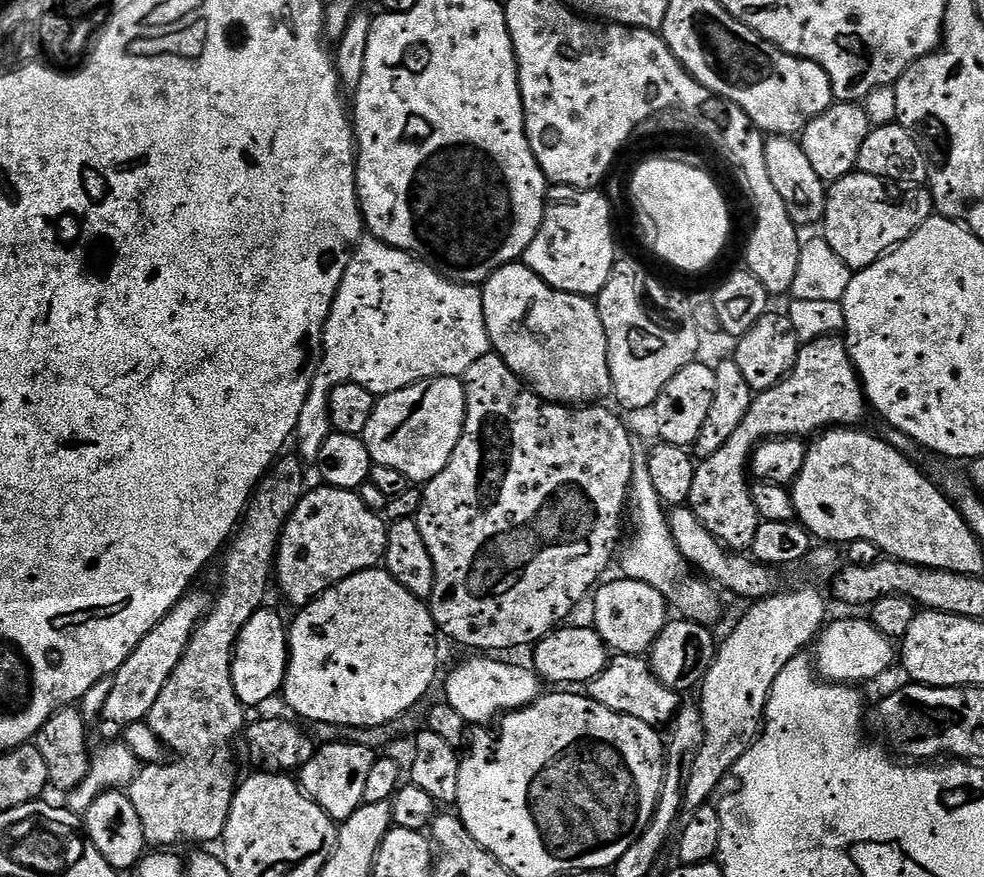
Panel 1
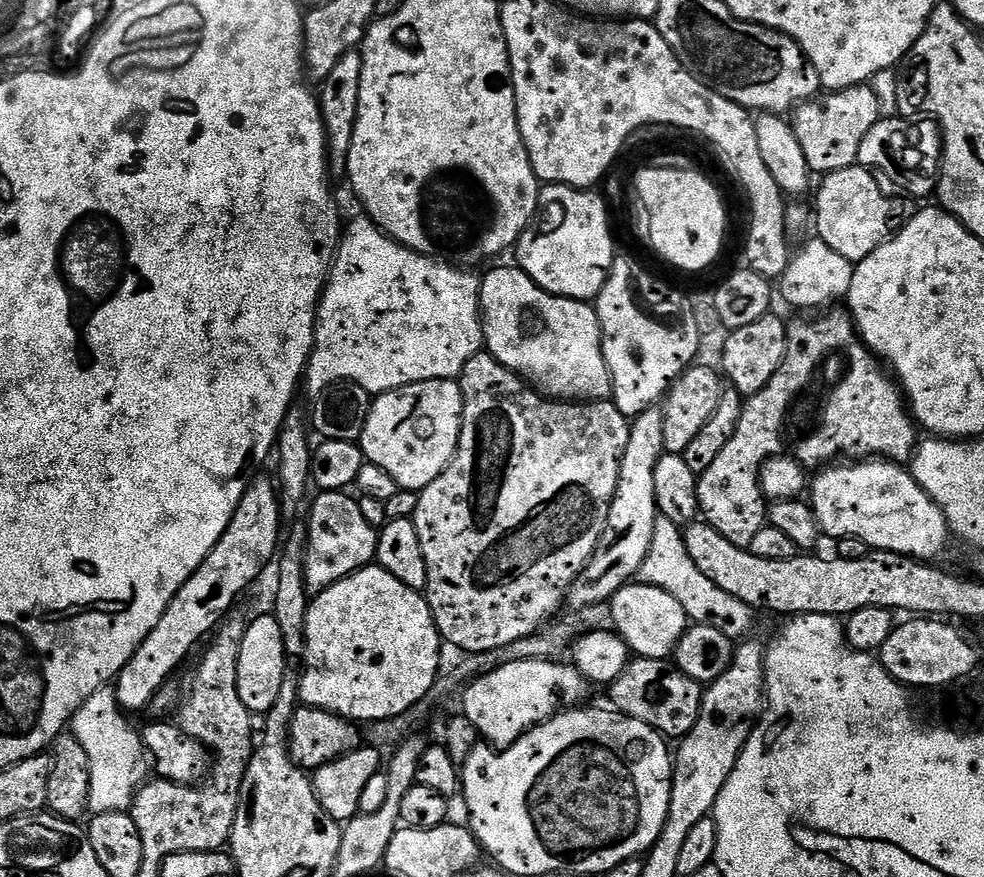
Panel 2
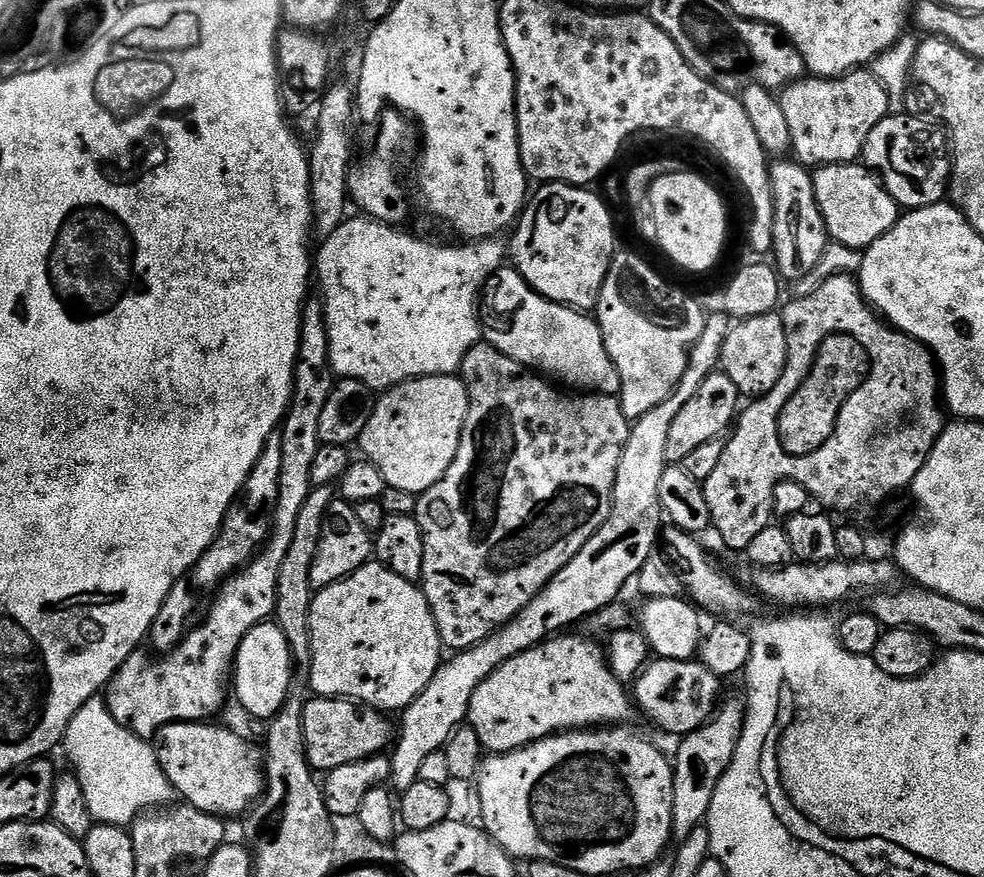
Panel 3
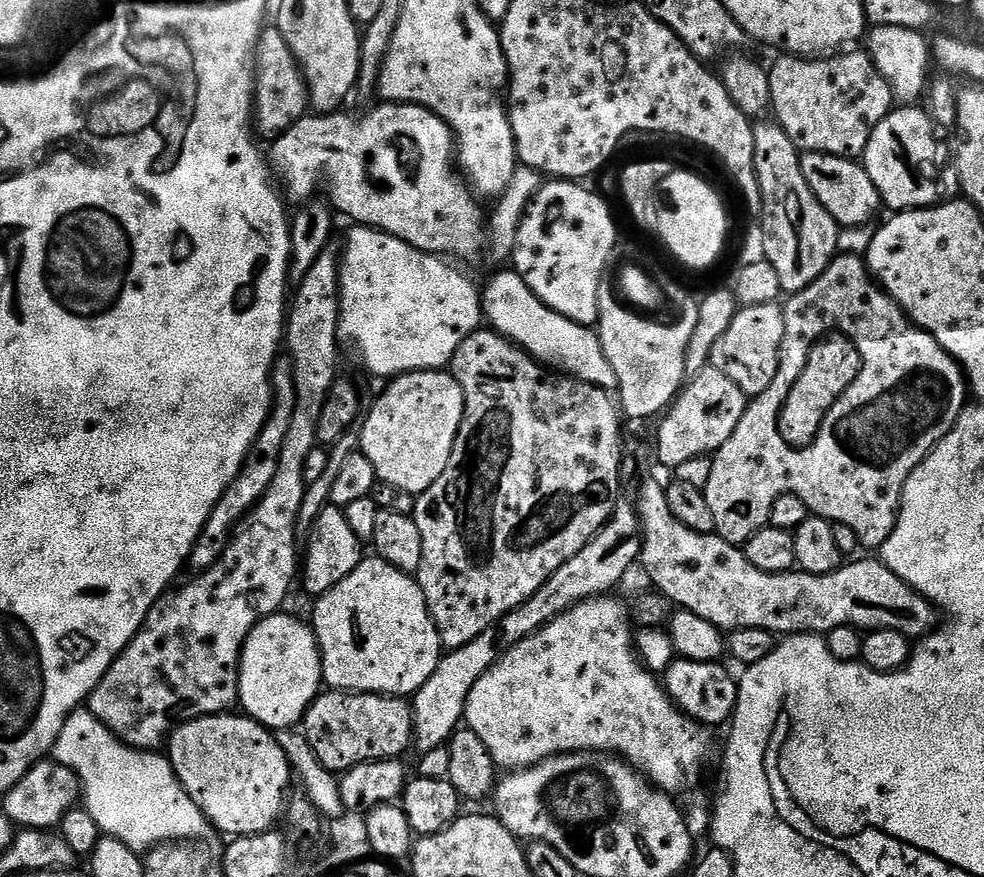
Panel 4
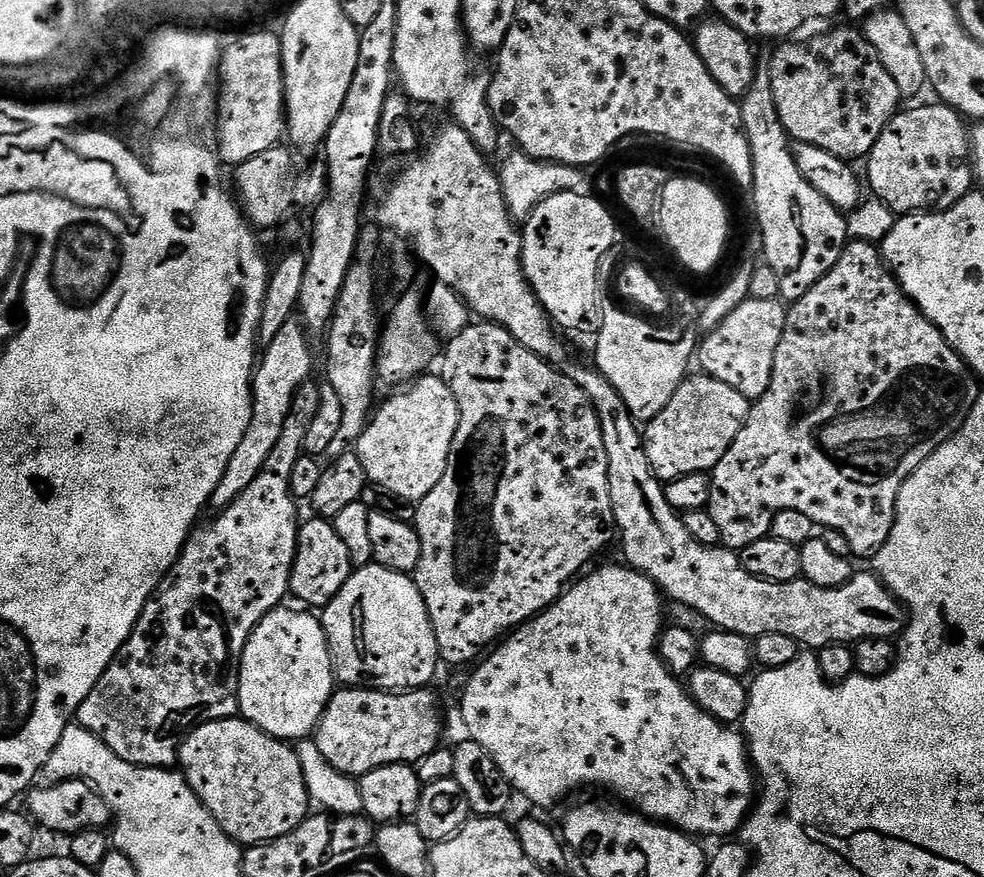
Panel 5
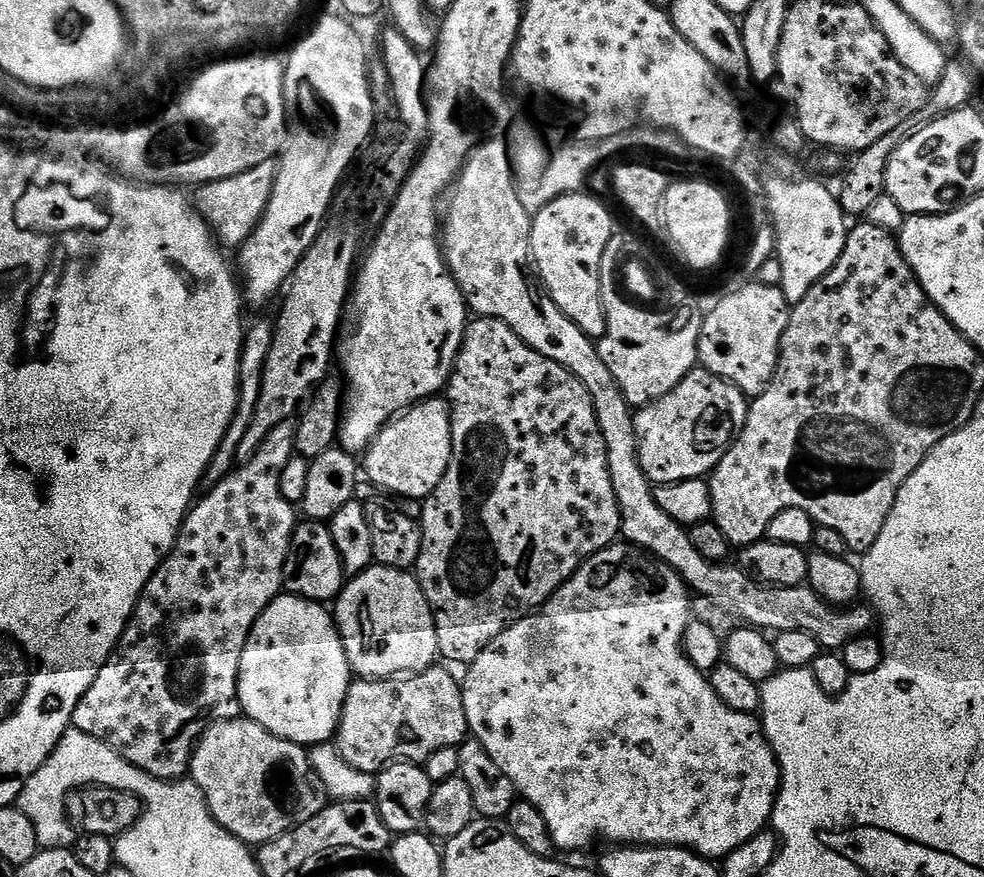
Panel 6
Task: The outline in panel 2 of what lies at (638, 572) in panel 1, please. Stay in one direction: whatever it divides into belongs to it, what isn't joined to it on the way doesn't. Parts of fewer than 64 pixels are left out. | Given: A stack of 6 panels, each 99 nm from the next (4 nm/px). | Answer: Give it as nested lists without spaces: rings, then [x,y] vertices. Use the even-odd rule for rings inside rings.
[[[661,516],[656,523],[654,542],[650,542],[650,550],[642,562],[638,573],[641,584],[649,584],[658,590],[666,590],[670,598],[675,598],[686,610],[692,624],[705,624],[714,626],[714,630],[722,630],[722,634],[733,638],[744,638],[749,635],[752,623],[758,619],[757,613],[746,602],[738,602],[734,594],[726,594],[726,590],[718,590],[698,566],[690,558],[684,545],[684,534],[681,525],[670,522],[670,518]],[[748,632],[748,633],[747,633]],[[740,636],[740,637],[739,637]]]

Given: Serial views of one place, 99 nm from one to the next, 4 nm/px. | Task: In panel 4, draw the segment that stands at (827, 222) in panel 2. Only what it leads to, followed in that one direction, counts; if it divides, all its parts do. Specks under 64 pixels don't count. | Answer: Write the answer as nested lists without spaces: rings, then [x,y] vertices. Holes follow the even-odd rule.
[[[805,152],[801,155],[802,174],[810,190],[822,202],[824,209],[836,219],[840,228],[863,228],[871,225],[882,201],[863,163],[847,156],[831,156],[825,152]]]

